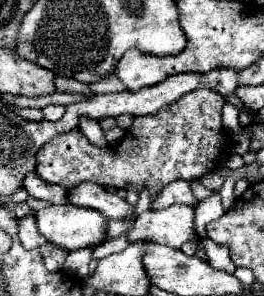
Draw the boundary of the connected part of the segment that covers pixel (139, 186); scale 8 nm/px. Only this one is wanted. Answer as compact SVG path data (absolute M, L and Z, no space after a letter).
M194 89L154 115L134 117L124 139L104 149L94 147L80 131L60 133L38 151L36 173L44 181L66 189L70 185L80 185L82 181L138 193L146 187L152 193L150 201L154 201L168 183L176 179L200 179L218 169L222 155L228 151L228 131L222 125L222 105L224 97L220 93Z

